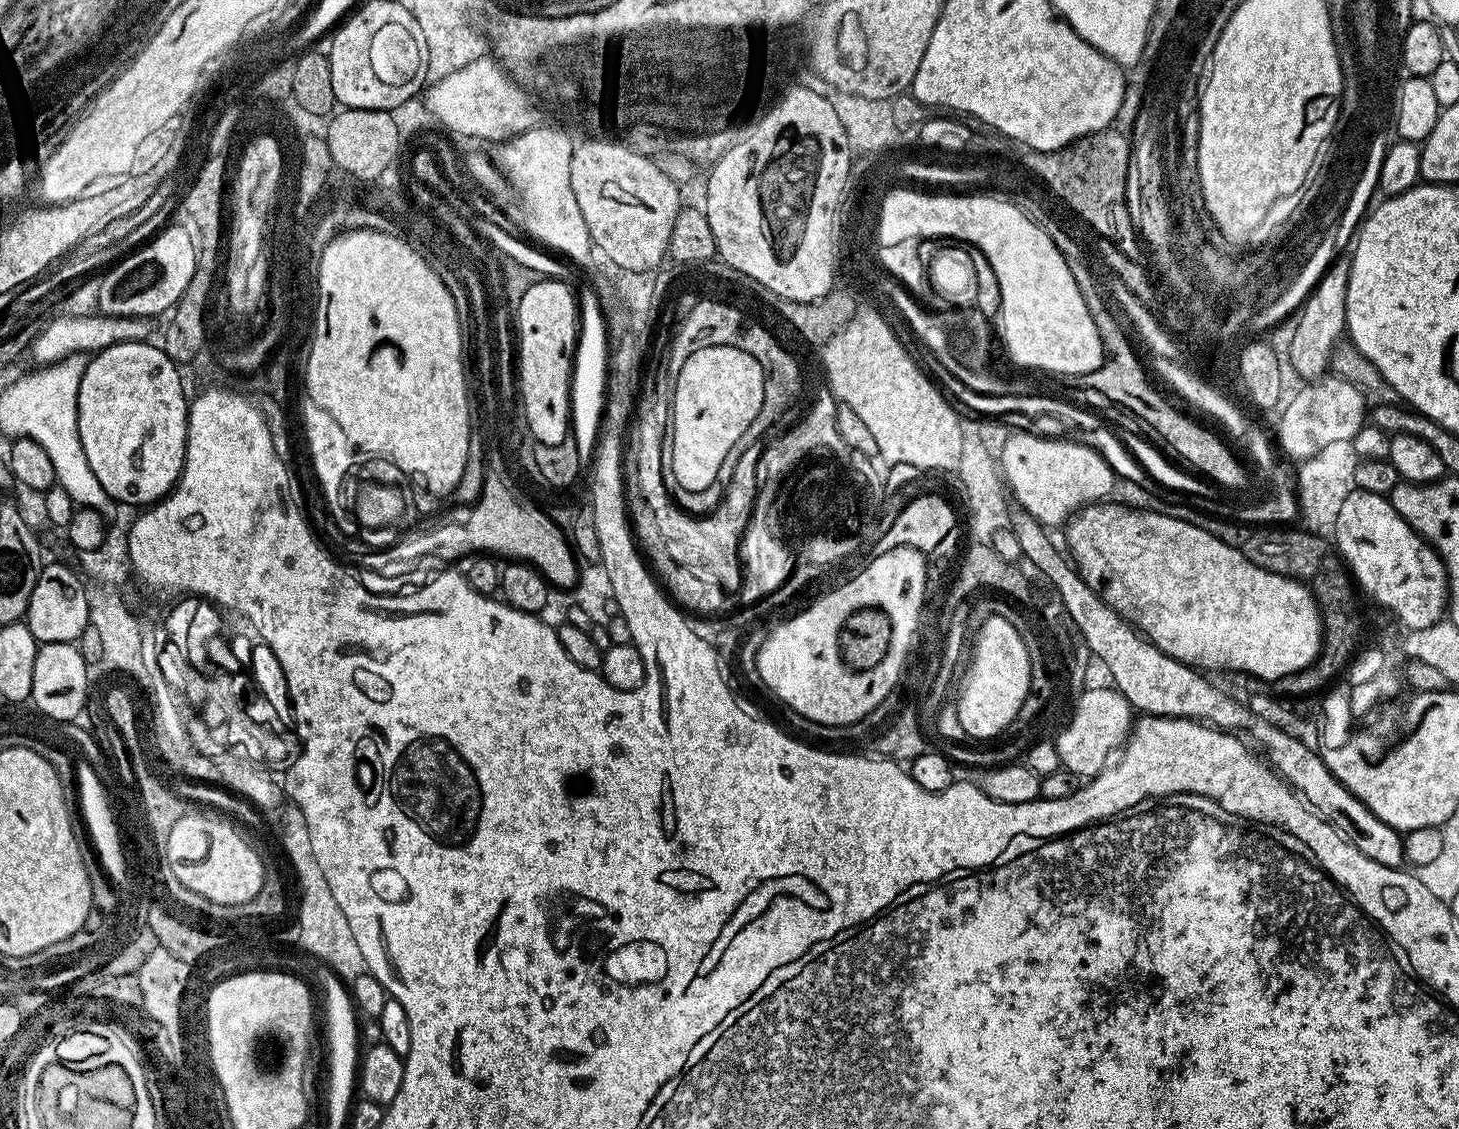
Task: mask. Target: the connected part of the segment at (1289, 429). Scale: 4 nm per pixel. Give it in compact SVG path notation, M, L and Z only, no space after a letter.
M1326 374L1301 386L1290 402L1283 405L1285 408L1278 424L1278 438L1288 455L1297 460L1311 458L1329 444L1349 443L1364 426L1368 414L1367 399L1344 377Z

